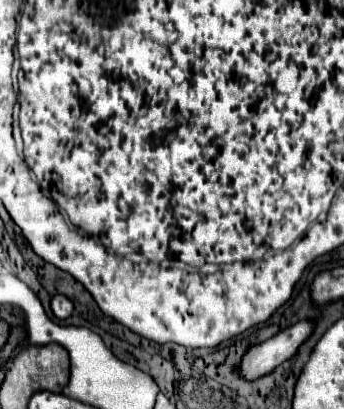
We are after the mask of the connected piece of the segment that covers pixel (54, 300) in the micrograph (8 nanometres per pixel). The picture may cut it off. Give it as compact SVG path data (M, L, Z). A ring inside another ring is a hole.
M53 295L51 297L51 309L57 319L67 319L73 311L73 303L65 295Z

